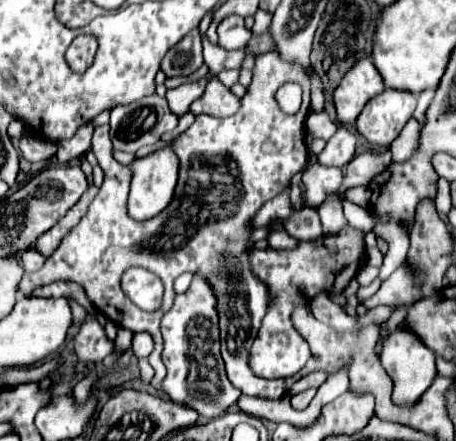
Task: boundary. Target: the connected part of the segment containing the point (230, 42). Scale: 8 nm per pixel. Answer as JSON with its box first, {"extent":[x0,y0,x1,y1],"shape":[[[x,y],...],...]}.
{"extent":[218,16,252,50],"shape":[[[226,16],[218,26],[218,46],[224,50],[242,50],[252,32],[244,26],[242,16]]]}

